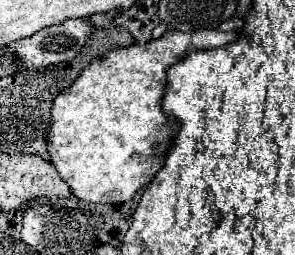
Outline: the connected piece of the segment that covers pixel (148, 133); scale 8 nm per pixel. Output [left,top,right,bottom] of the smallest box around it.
[49,30,239,204]

